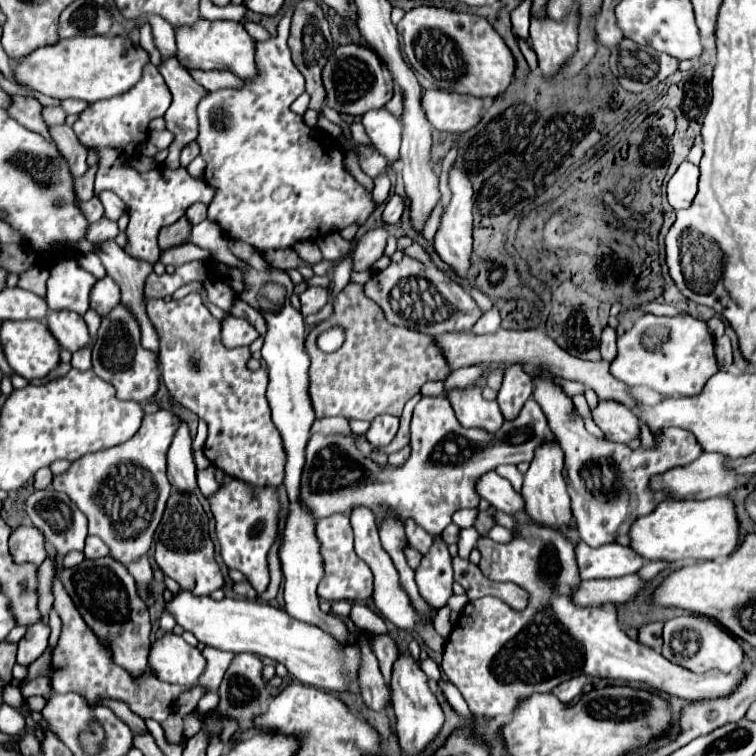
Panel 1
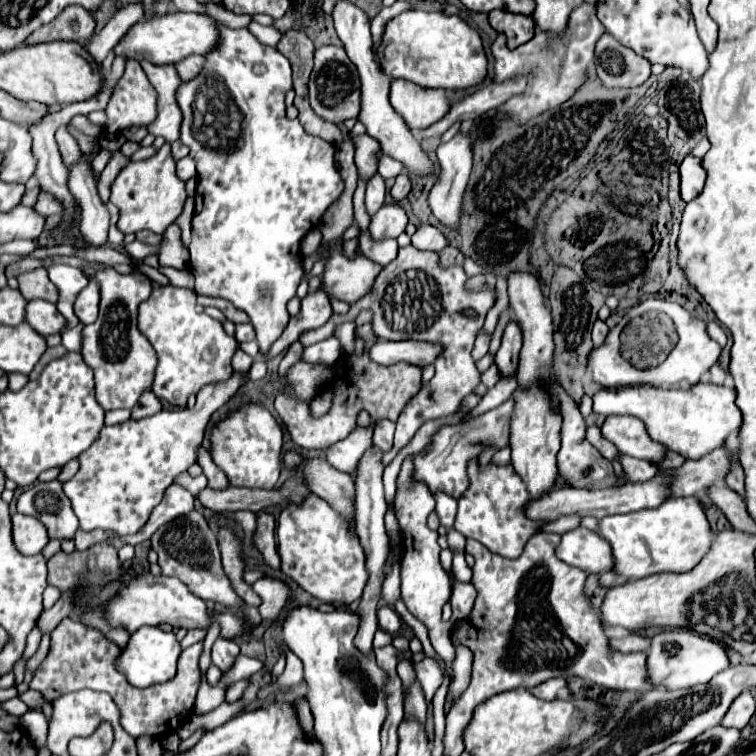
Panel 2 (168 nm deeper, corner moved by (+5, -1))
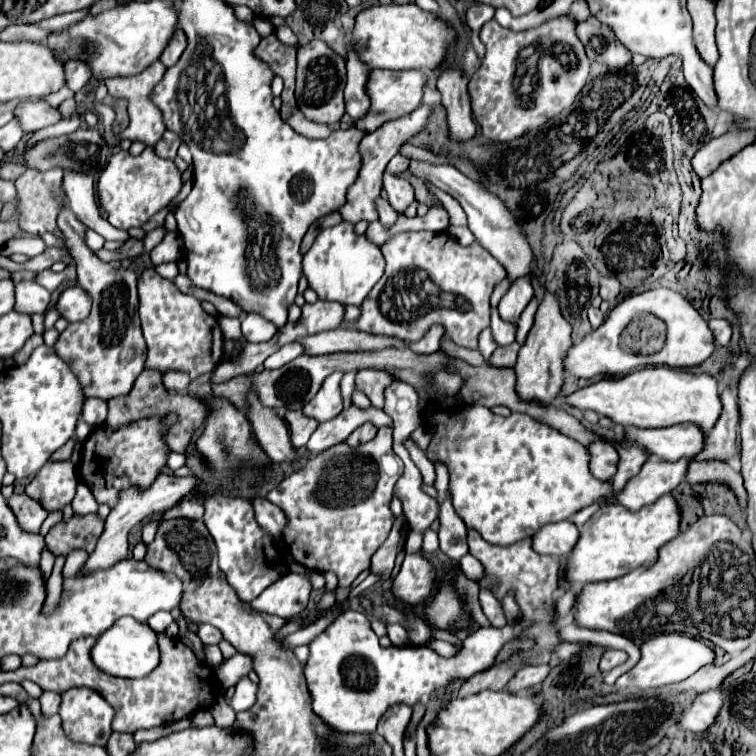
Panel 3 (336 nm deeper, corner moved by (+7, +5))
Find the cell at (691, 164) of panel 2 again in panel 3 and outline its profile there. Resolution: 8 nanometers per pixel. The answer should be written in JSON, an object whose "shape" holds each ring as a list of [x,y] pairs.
{"shape":[[[744,130],[726,132],[724,136],[712,138],[692,156],[694,174],[698,178],[710,176],[726,158],[730,158],[730,154],[740,152],[740,148],[744,148],[752,142],[754,142],[754,132],[744,132]]]}

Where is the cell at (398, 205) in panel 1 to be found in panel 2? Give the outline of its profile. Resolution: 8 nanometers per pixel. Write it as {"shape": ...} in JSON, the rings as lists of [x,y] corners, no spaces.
{"shape":[[[400,172],[400,174],[396,176],[396,182],[394,182],[390,194],[392,194],[392,198],[398,202],[398,200],[406,198],[408,192],[410,192],[410,176],[408,176],[406,172]]]}

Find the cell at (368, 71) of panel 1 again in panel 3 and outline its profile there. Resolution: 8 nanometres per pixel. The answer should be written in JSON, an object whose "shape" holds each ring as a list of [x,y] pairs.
{"shape":[[[312,40],[298,50],[296,102],[306,118],[322,124],[340,122],[344,116],[344,88],[346,88],[346,60],[336,54],[326,42]]]}

